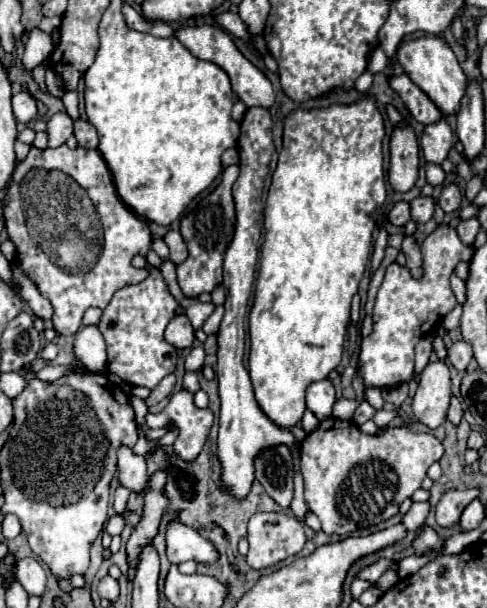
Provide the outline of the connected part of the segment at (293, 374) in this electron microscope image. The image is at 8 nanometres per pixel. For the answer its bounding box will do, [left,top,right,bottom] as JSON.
[248,99,386,429]

